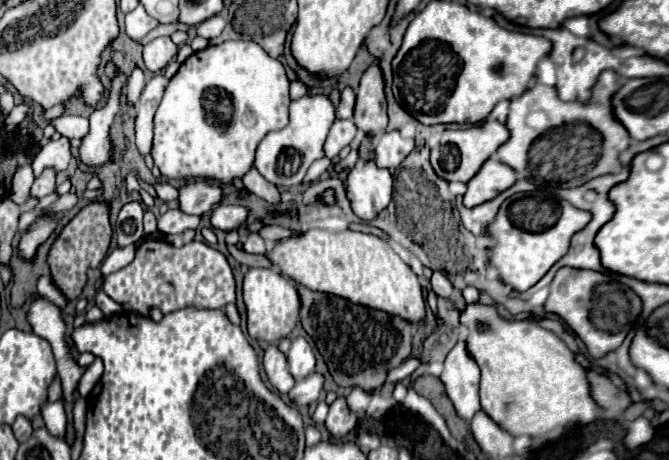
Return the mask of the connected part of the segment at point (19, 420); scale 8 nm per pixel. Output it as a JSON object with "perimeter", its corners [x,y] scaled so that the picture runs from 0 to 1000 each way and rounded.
{"perimeter":[[[24,907],[24,915],[18,920],[18,937],[21,937],[21,946],[24,946],[24,954],[27,954],[30,963],[42,959],[42,950],[48,946],[45,911],[39,911],[39,907]]]}

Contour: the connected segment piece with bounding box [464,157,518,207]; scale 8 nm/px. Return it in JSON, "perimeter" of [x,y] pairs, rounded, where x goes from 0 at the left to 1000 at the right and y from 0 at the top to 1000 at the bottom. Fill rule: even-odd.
{"perimeter":[[[732,341],[717,376],[712,376],[712,385],[706,385],[706,393],[700,398],[700,415],[694,424],[694,446],[697,450],[712,450],[720,446],[738,428],[744,428],[750,415],[762,411],[768,398],[774,393],[771,376],[765,376],[765,367],[759,367],[759,359],[753,359],[744,341]]]}

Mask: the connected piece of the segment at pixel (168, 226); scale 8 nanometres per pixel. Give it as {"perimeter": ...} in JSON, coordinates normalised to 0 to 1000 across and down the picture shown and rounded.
{"perimeter":[[[251,454],[245,467],[236,472],[236,502],[245,511],[272,507],[278,498],[296,498],[296,493],[299,493],[299,472],[278,467],[269,454]]]}

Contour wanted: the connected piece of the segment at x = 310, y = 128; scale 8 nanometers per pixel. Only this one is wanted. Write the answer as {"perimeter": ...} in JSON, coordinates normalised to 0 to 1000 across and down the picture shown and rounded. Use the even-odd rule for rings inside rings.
{"perimeter":[[[454,207],[448,215],[439,215],[433,224],[433,267],[422,280],[422,285],[407,285],[401,289],[386,324],[383,324],[383,367],[389,372],[389,380],[416,402],[416,407],[436,407],[436,402],[448,402],[454,393],[454,380],[460,372],[460,363],[472,350],[472,346],[481,346],[484,341],[484,307],[490,298],[490,280],[496,276],[502,259],[502,233],[496,224],[496,215],[490,207]],[[425,324],[442,324],[448,337],[451,337],[451,354],[448,354],[448,367],[442,372],[428,372],[428,367],[419,367],[419,337]]]}

